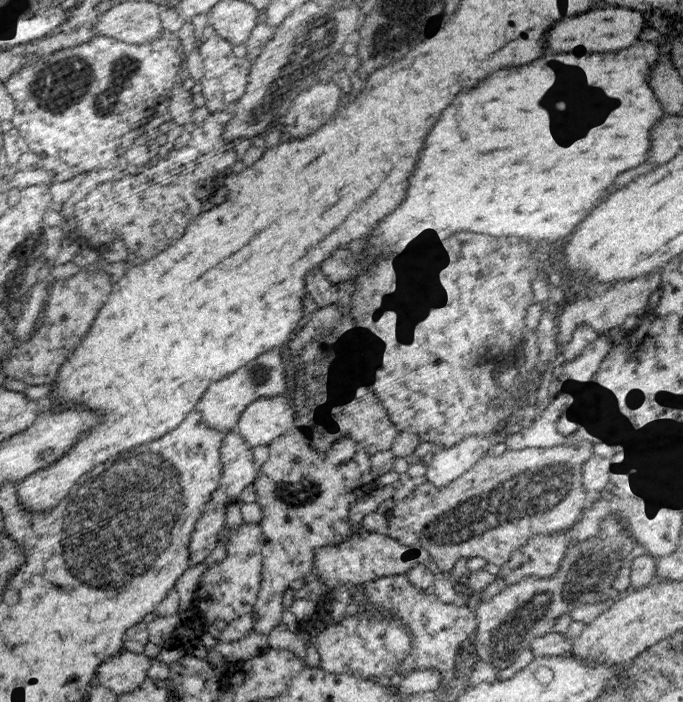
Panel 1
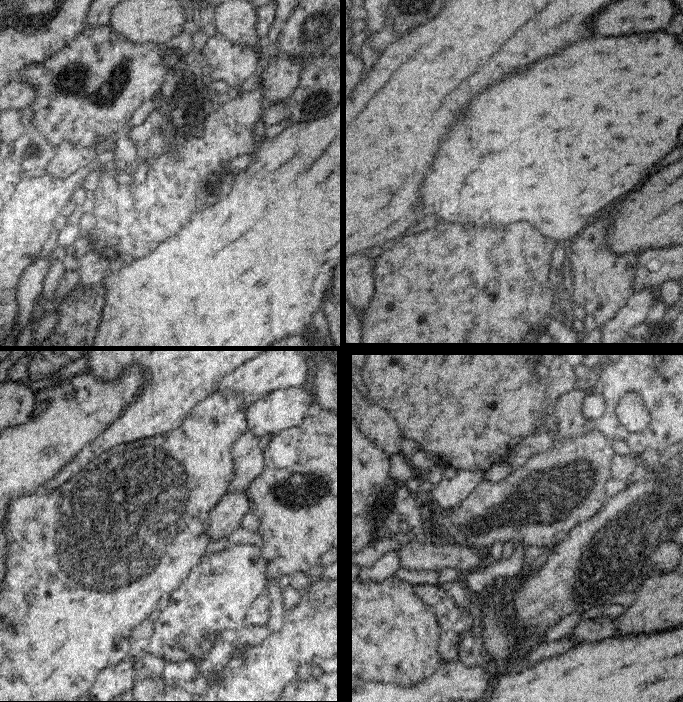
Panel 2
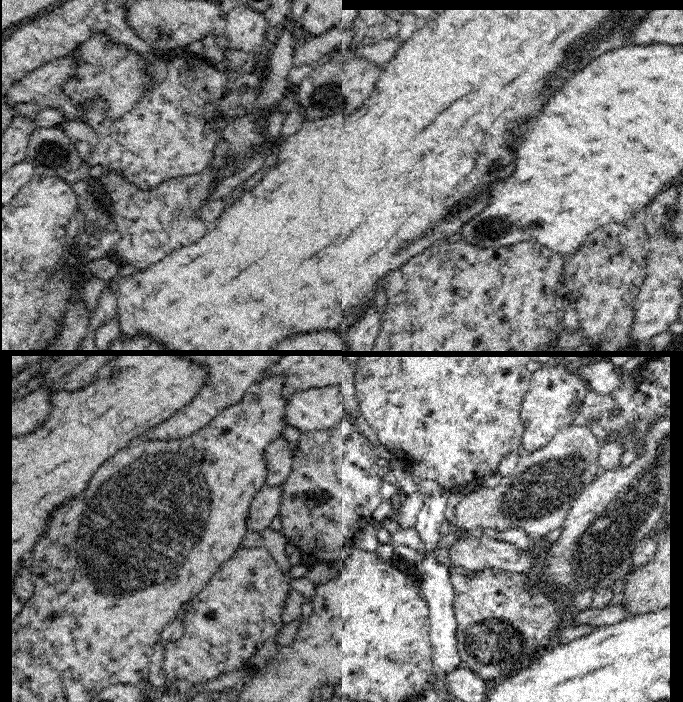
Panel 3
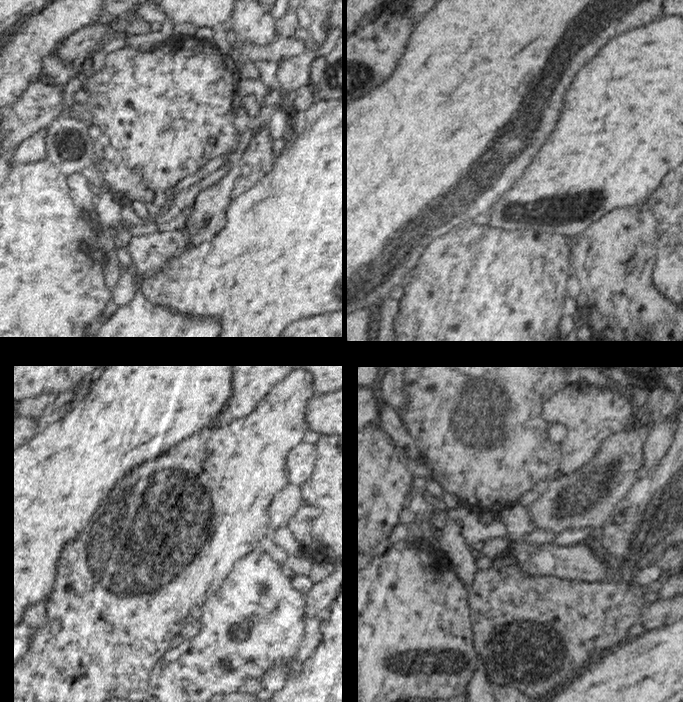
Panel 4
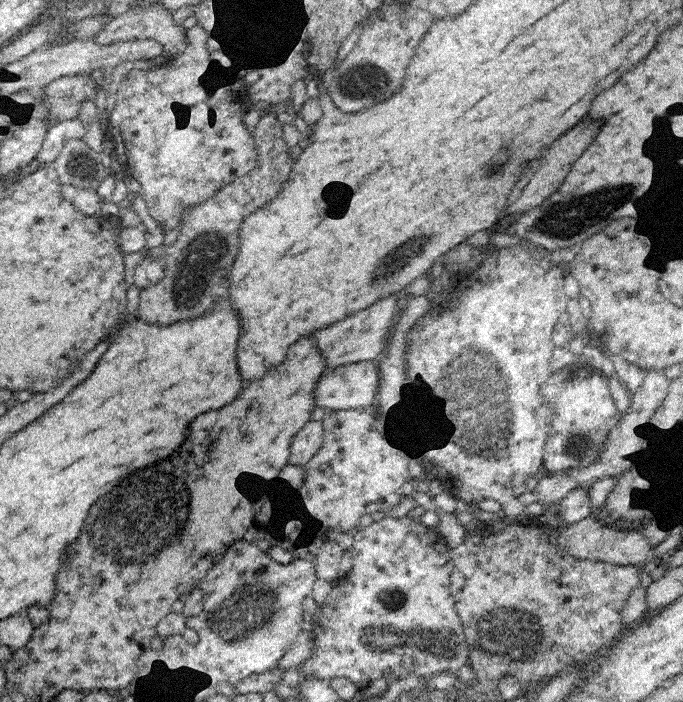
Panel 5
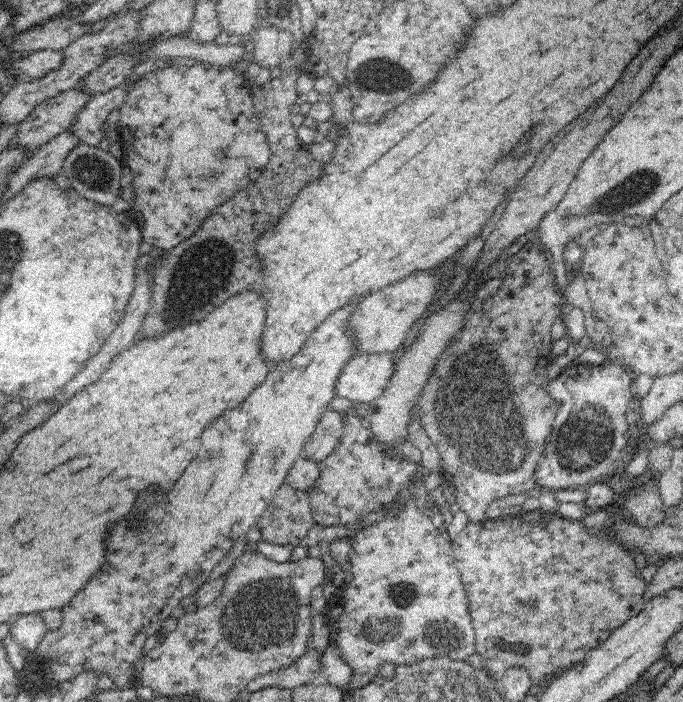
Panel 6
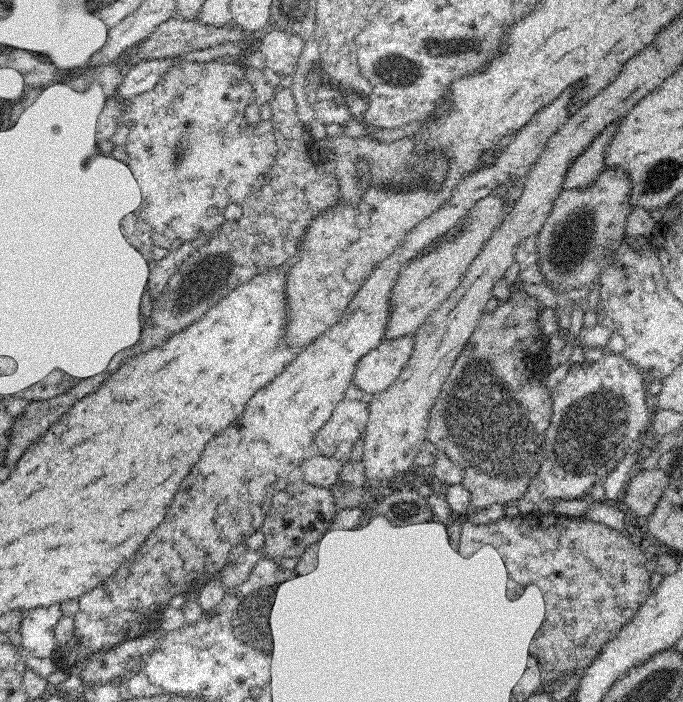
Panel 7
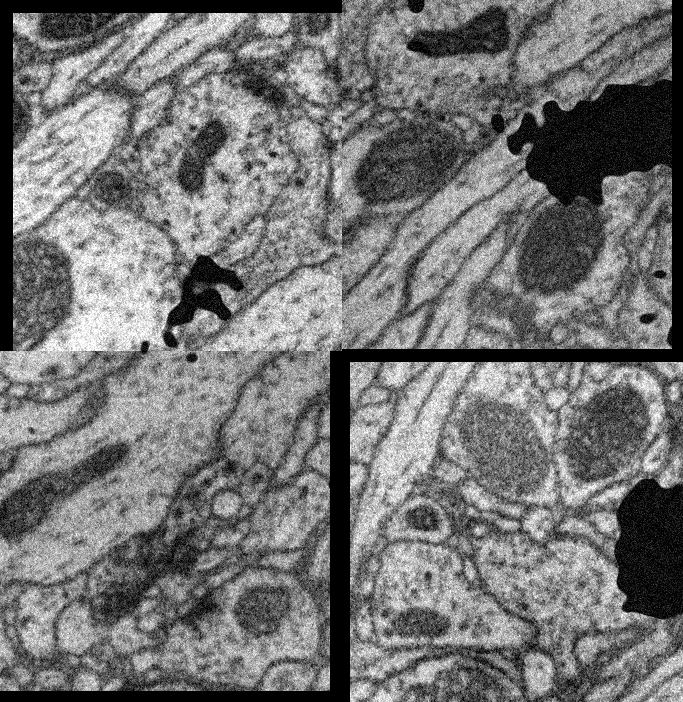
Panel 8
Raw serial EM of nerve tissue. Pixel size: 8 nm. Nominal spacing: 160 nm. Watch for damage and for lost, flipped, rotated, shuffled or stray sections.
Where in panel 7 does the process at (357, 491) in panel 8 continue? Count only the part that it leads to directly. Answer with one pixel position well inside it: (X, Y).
(321, 471)

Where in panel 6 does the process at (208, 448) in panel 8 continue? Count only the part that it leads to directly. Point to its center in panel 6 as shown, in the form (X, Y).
(29, 542)

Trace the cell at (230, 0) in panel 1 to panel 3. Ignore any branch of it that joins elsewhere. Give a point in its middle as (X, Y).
(246, 29)

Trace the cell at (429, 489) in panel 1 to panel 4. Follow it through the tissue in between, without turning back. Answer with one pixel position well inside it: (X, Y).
(586, 499)

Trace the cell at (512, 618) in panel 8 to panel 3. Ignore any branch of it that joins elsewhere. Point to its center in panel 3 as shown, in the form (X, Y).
(362, 630)

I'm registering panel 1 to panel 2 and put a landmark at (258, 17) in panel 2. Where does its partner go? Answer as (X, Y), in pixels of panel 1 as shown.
(260, 22)

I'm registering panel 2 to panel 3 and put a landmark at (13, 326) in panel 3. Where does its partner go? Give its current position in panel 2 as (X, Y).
(10, 322)

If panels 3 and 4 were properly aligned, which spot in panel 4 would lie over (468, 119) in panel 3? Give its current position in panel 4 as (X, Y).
(473, 98)

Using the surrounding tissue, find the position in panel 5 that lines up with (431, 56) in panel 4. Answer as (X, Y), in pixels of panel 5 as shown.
(426, 67)

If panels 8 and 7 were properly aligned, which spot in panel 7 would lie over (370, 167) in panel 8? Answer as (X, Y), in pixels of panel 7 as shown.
(381, 169)

